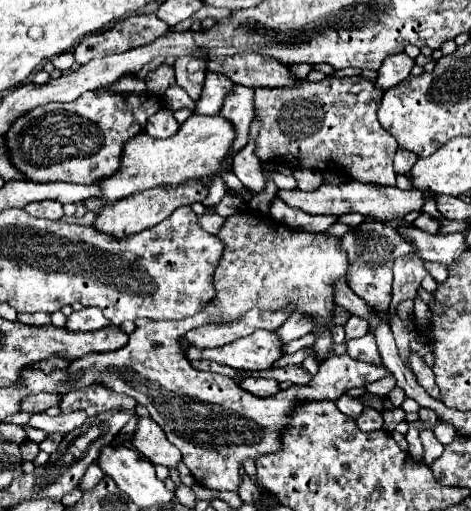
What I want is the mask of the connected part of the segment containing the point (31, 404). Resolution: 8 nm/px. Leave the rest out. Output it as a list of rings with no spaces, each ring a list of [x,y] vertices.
[[[34,394],[30,398],[24,398],[22,410],[32,410],[32,412],[44,412],[50,406],[58,406],[60,398],[56,394]]]

